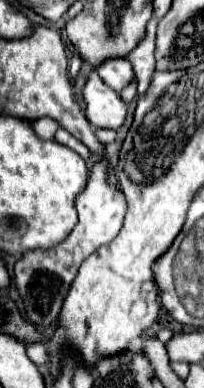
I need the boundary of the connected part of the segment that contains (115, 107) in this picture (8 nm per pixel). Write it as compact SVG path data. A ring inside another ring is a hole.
M93 71L85 85L85 115L93 127L119 129L127 117L129 105L121 95L109 89Z

